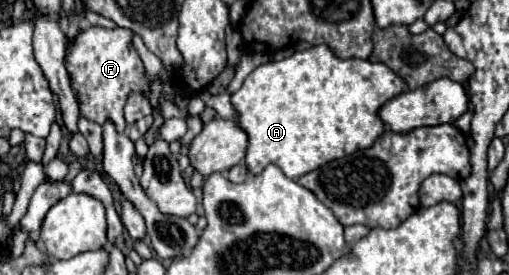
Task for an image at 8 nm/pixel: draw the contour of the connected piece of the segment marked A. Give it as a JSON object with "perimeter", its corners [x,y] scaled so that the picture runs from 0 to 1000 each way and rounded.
{"perimeter":[[[644,164],[609,171],[585,185],[566,215],[523,229],[503,244],[475,302],[475,316],[456,345],[456,382],[472,411],[472,462],[487,484],[483,600],[491,629],[511,629],[523,600],[542,593],[554,629],[570,651],[585,651],[656,578],[692,564],[695,549],[723,542],[750,491],[750,433],[743,404],[758,367],[798,331],[794,287],[778,280],[762,236],[731,229],[723,215],[668,215]]]}

